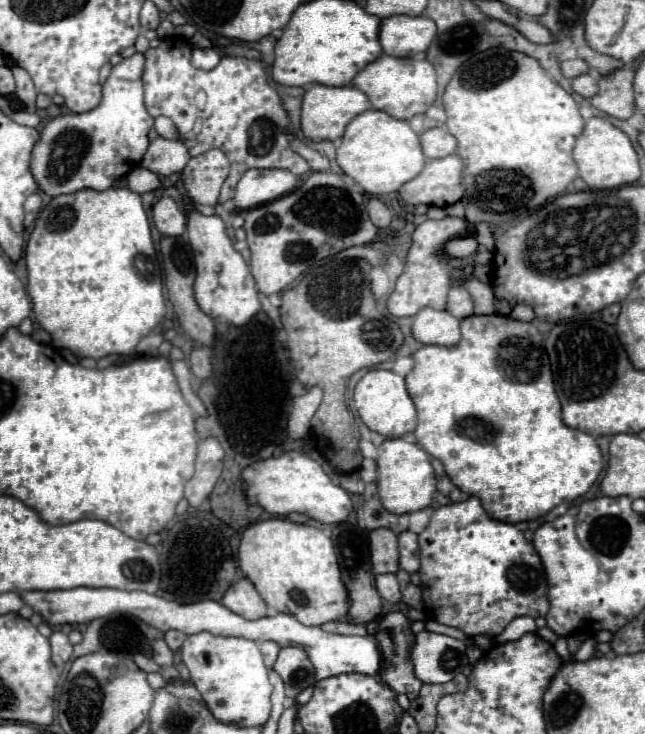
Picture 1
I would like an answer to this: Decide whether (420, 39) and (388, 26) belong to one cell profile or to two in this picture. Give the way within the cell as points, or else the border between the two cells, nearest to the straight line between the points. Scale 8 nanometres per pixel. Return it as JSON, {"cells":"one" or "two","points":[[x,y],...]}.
{"cells":"one","points":[[414,36]]}

